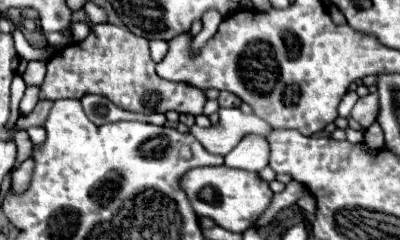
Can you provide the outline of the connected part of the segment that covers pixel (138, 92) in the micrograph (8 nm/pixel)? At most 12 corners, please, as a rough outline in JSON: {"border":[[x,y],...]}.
{"border":[[94,24],[48,60],[40,98],[100,94],[132,112],[202,114],[156,74],[146,38]]}

